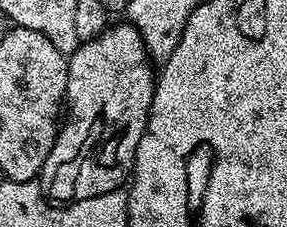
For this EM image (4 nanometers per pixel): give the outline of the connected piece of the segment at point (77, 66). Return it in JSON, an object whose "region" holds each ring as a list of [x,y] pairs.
{"region":[[[128,22],[116,24],[100,32],[94,40],[78,43],[76,50],[68,57],[64,99],[67,111],[57,141],[51,146],[51,154],[47,154],[47,162],[43,162],[39,177],[45,199],[61,206],[118,191],[130,179],[135,150],[147,126],[155,87],[155,68],[139,30]]]}

